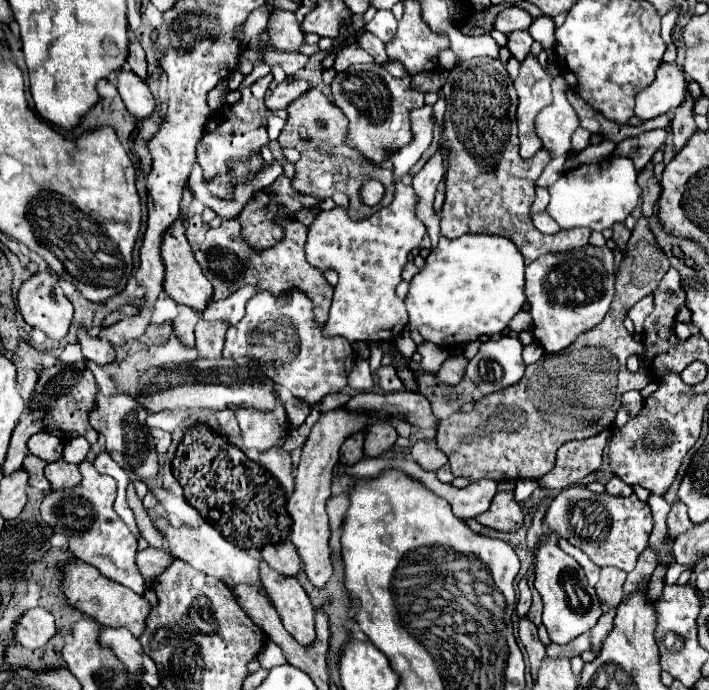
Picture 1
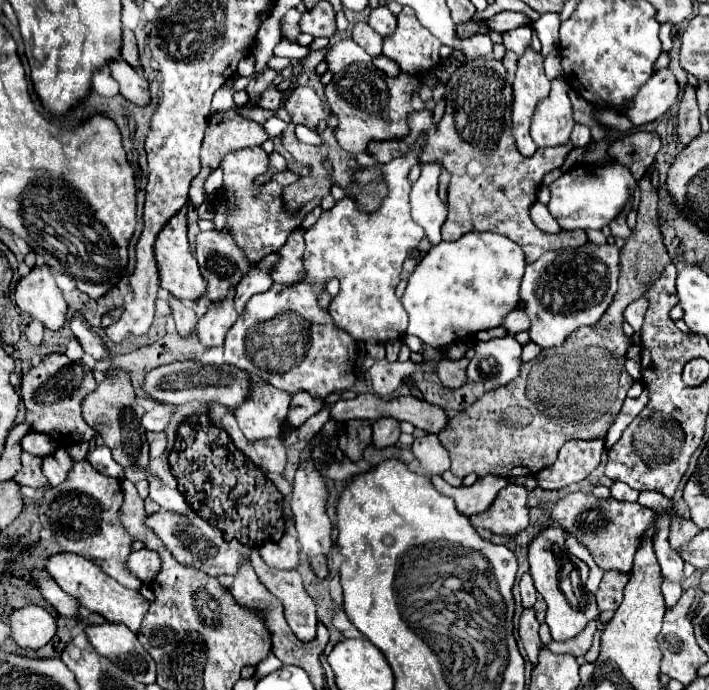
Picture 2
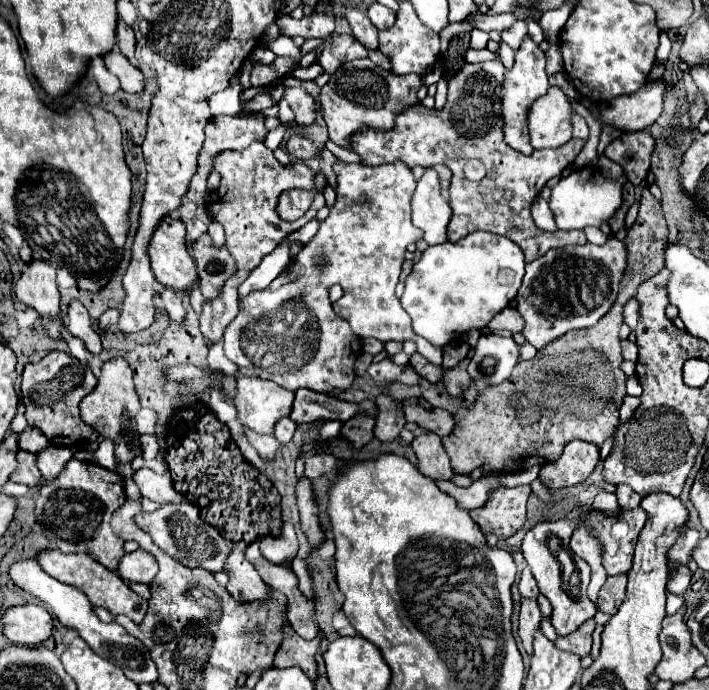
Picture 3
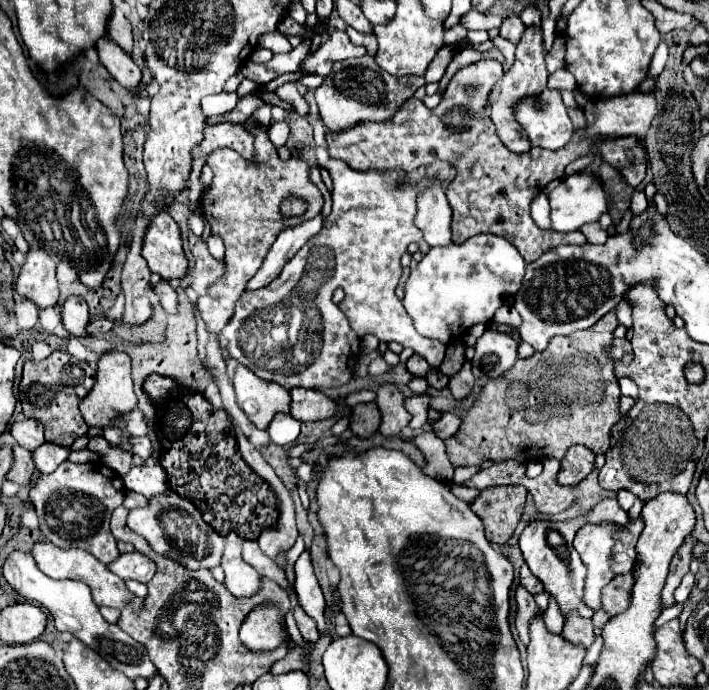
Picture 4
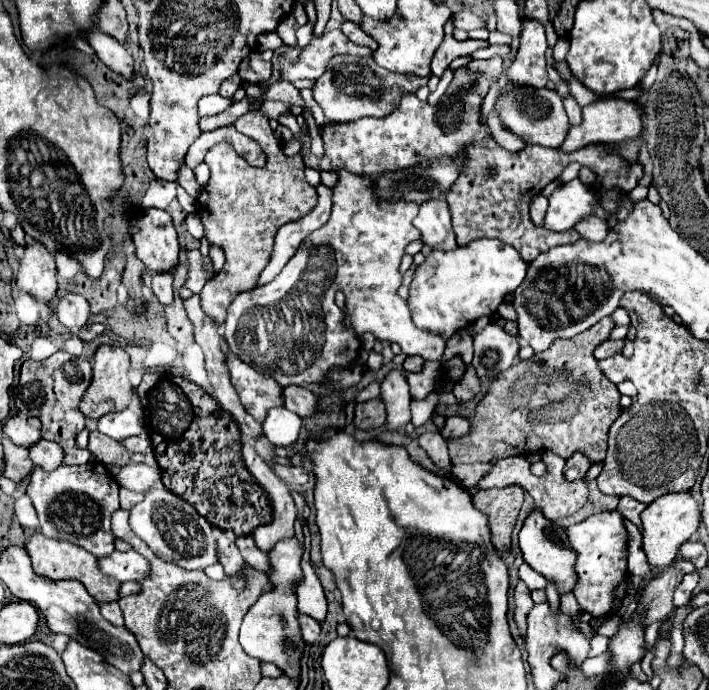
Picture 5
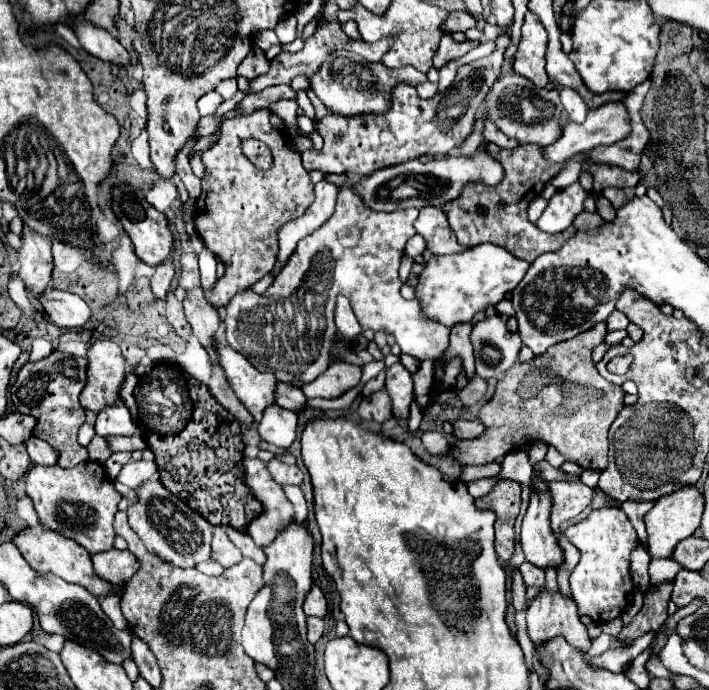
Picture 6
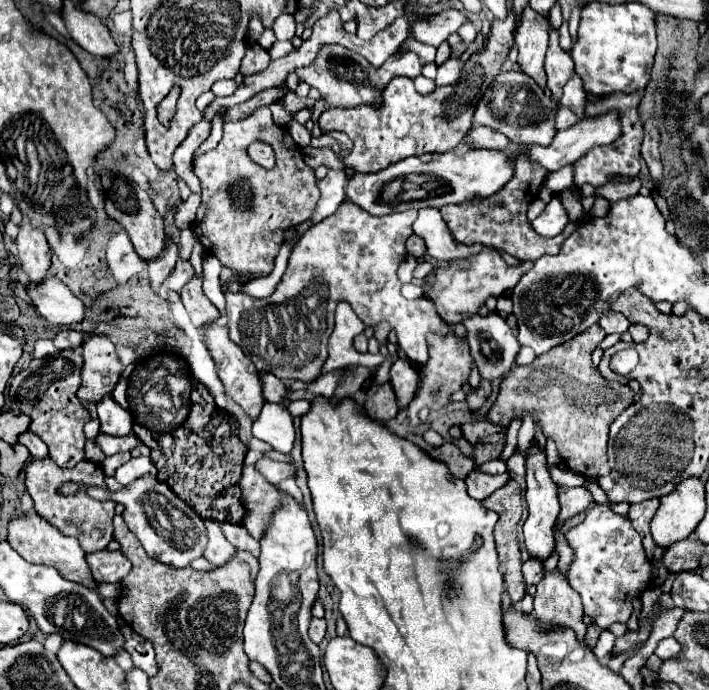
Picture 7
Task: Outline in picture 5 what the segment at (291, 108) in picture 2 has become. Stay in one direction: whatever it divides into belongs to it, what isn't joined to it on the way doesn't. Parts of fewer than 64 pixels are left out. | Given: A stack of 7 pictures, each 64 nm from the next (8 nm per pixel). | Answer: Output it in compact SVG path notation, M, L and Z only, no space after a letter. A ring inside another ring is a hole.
M274 82L266 88L264 96L272 96L270 100L282 100L292 106L304 106L304 100L300 98L300 92L290 82Z

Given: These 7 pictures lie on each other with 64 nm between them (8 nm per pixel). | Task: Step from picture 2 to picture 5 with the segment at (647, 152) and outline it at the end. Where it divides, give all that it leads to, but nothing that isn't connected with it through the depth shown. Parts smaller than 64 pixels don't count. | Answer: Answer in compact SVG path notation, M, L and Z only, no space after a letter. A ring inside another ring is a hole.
M494 56L490 60L478 60L456 70L446 94L440 98L438 106L420 102L416 94L404 94L400 104L390 116L384 118L360 118L350 124L324 124L320 128L324 140L324 156L308 154L304 156L304 166L322 170L348 170L358 176L376 178L384 172L394 172L398 168L408 168L410 164L420 164L424 160L440 156L456 156L465 150L465 167L458 180L447 194L448 208L452 214L452 226L456 232L458 246L466 246L472 240L496 238L508 246L514 246L518 254L532 262L538 254L558 246L572 244L580 238L576 230L550 232L546 228L534 226L528 216L528 204L538 196L546 184L556 180L566 164L578 162L596 174L596 190L610 190L618 186L630 192L644 170L642 164L628 164L614 154L606 154L606 146L588 146L572 154L562 154L544 146L526 146L520 152L508 152L498 146L488 134L486 124L480 120L480 106L490 90L490 84L502 74L502 58ZM478 68L488 68L480 72ZM488 168L496 170L496 178L488 174Z

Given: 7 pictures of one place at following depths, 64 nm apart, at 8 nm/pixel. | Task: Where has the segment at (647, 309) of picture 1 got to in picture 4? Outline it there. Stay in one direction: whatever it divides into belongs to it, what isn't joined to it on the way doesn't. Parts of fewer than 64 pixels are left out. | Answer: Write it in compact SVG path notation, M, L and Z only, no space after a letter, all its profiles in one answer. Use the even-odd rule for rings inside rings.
M620 302L620 304L618 304L616 314L618 314L618 322L620 322L620 324L624 324L626 328L632 326L632 310L630 310L630 306L628 306L626 302Z

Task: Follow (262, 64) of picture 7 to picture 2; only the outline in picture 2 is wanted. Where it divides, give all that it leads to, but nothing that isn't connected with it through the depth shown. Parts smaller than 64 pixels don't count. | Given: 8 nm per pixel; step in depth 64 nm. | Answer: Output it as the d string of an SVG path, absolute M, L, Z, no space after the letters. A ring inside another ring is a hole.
M264 68L264 72L256 74L256 76L250 80L250 84L246 86L246 90L248 90L248 94L250 94L250 104L248 104L248 106L254 106L254 104L256 104L258 96L260 96L266 88L270 88L270 86L274 84L274 78L276 78L276 76L278 76L276 70Z

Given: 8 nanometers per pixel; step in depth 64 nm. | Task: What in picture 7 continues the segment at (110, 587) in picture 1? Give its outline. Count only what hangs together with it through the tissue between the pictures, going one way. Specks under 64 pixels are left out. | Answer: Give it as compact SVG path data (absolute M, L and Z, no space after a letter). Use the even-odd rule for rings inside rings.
M34 508L24 512L24 514L18 514L10 520L10 524L8 524L8 544L24 560L28 560L32 564L54 566L60 572L60 576L66 578L66 580L74 580L74 582L80 582L80 584L90 586L90 588L96 586L96 582L90 576L90 568L84 560L86 552L80 548L80 542L76 538L64 536L62 532L56 532L56 528L52 528L52 524L48 524L46 520L40 520L40 516L36 516Z

